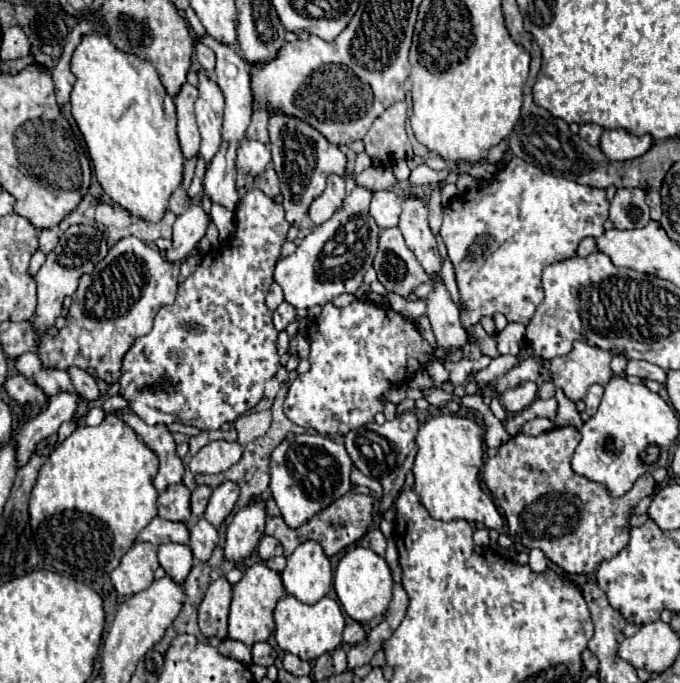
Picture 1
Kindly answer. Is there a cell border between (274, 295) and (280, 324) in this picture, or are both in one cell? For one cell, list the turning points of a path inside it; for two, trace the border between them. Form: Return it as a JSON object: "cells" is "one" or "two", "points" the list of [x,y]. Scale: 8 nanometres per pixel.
{"cells":"two","points":[[273,312],[280,306],[280,303],[283,303],[285,300]]}

